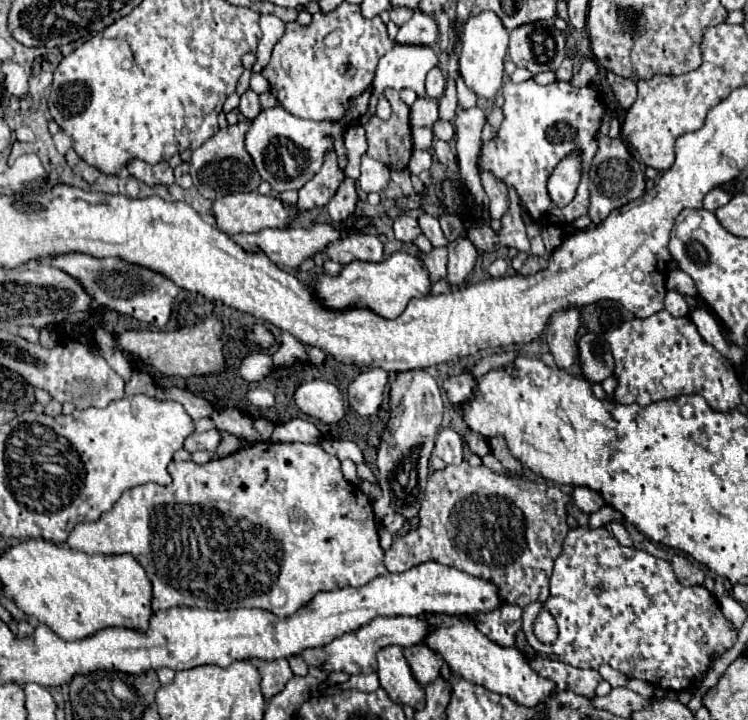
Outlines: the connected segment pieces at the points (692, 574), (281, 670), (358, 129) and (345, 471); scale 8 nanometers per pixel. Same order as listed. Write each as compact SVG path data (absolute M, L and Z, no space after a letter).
M674 555L672 567L674 567L676 579L680 579L680 583L684 583L684 585L702 585L702 581L706 577L704 569L696 561L692 561L684 555Z
M254 659L252 665L258 669L262 681L262 695L264 699L270 699L274 697L276 693L280 693L284 689L284 685L288 683L288 679L292 679L292 671L288 667L288 661L286 659L276 659L276 661L260 661L260 659Z
M362 125L348 127L344 133L344 143L348 151L348 167L344 169L346 177L356 181L360 177L360 157L366 153L366 135Z
M342 461L342 475L346 481L350 481L352 485L360 485L360 479L356 477L356 465L352 461Z

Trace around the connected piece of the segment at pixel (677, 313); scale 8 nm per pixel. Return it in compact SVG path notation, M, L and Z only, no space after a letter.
M668 291L666 293L666 311L674 317L686 317L688 315L688 303L678 291Z

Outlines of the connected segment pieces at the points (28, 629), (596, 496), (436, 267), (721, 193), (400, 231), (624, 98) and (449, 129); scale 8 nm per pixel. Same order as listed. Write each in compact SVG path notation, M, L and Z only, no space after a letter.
M12 619L10 629L12 629L12 633L18 635L18 637L26 637L26 635L32 635L32 633L34 633L34 627L32 627L28 621L16 621L16 619Z
M576 487L574 489L574 503L578 509L582 509L584 513L596 513L600 511L606 503L602 499L602 495L598 491L592 491L588 487Z
M440 247L440 249L432 249L424 257L424 265L428 269L428 275L430 275L432 283L440 281L446 275L446 255L448 255L446 247Z
M712 189L712 191L704 197L704 209L716 211L718 207L726 205L730 199L732 199L732 193L730 193L730 191L724 191L724 189Z
M400 213L392 219L392 227L394 227L394 235L398 241L404 241L404 243L412 243L422 231L418 227L418 221L406 213Z
M612 71L606 73L606 79L608 79L608 85L612 87L618 103L622 105L622 109L632 107L632 103L636 101L636 81L634 79L626 79L626 77L618 77Z
M438 119L434 125L432 125L432 133L442 139L442 141L452 141L454 139L454 127L450 121L442 121Z

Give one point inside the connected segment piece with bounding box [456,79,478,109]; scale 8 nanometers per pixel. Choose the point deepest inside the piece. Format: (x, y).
(467, 99)

